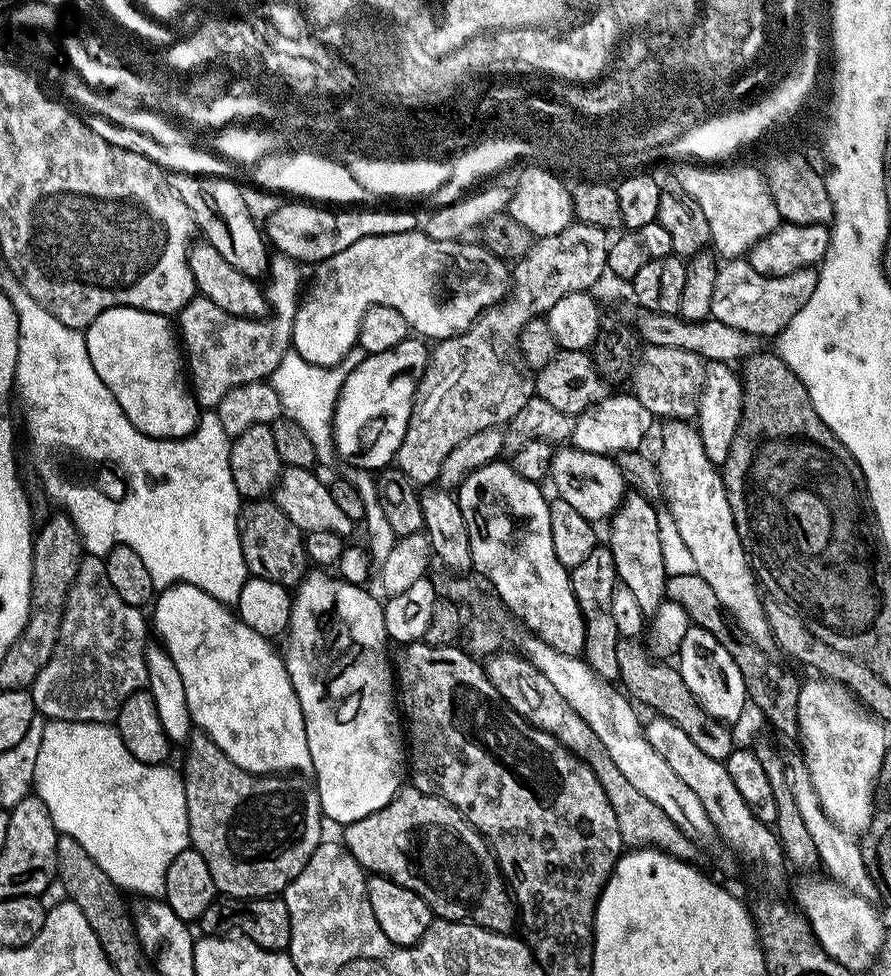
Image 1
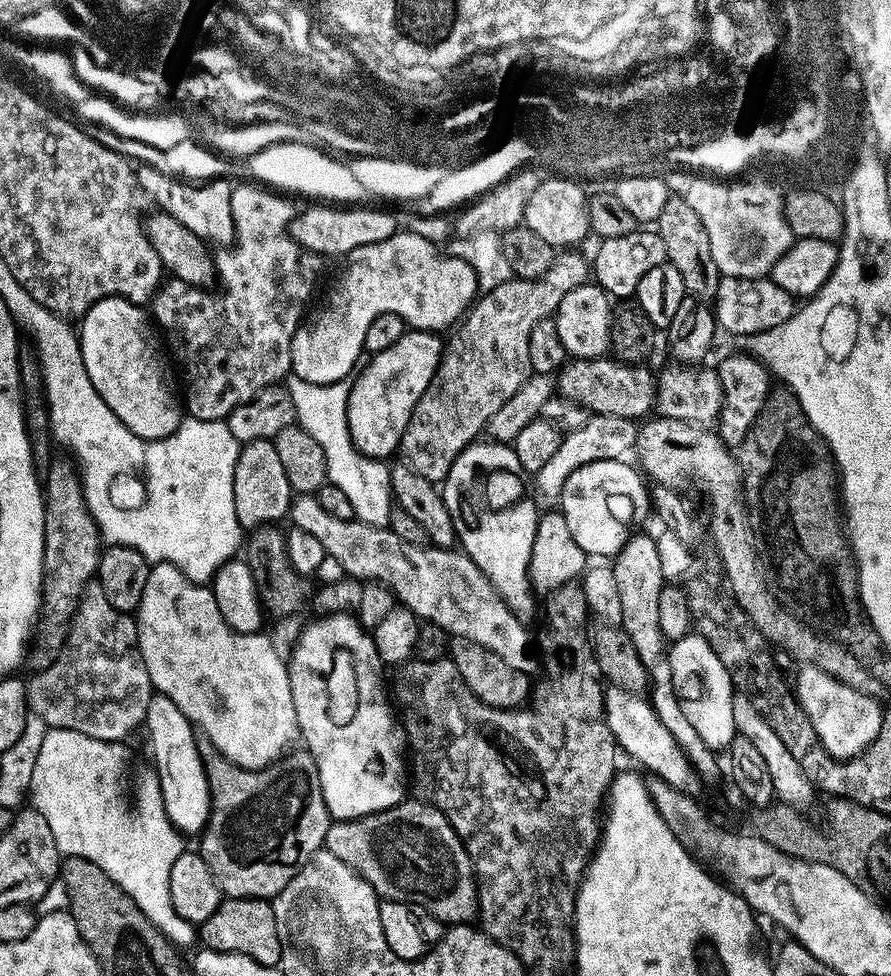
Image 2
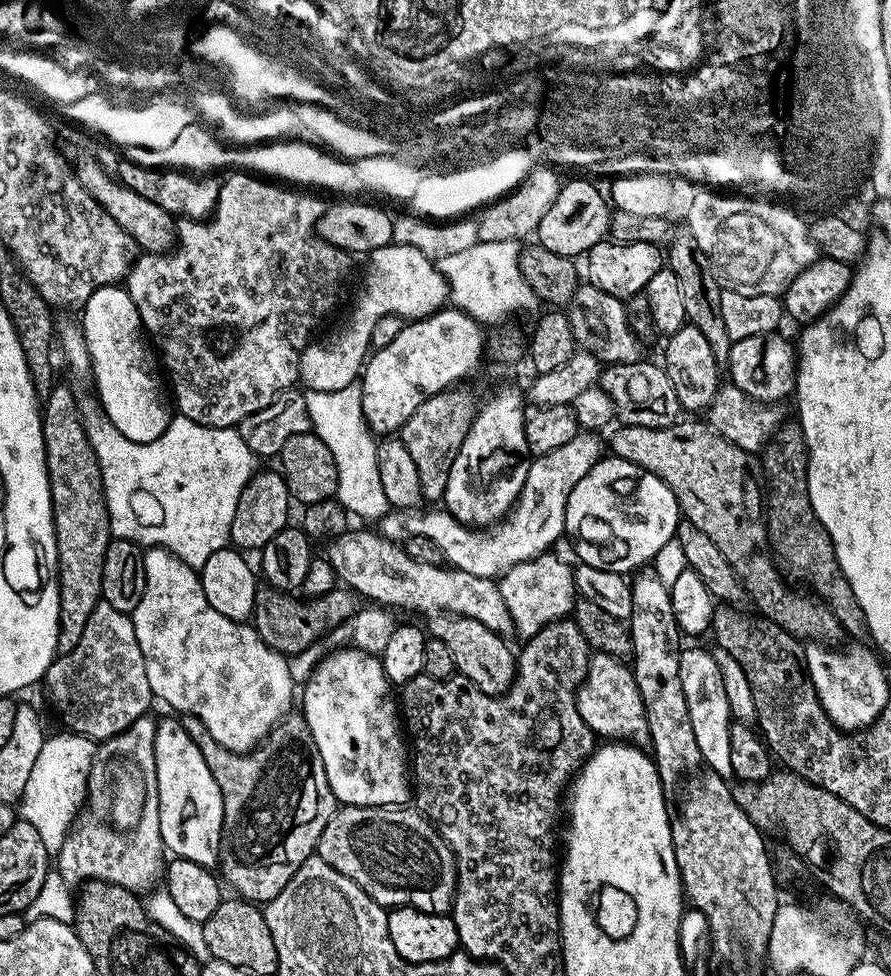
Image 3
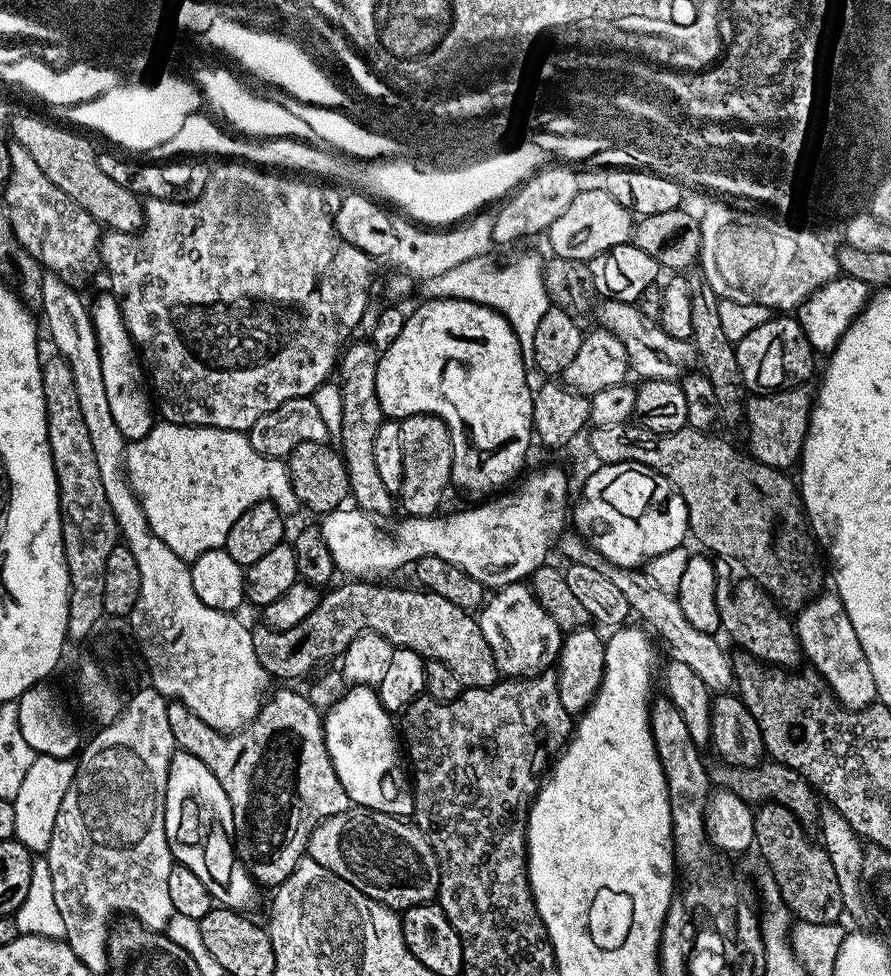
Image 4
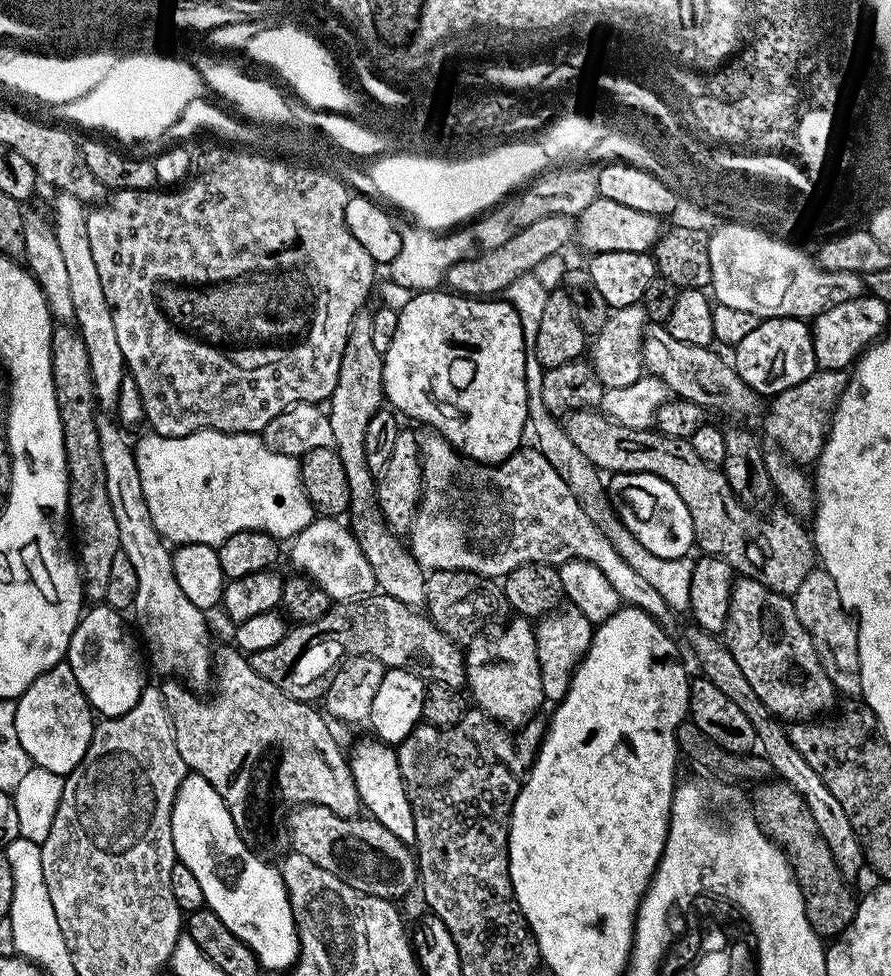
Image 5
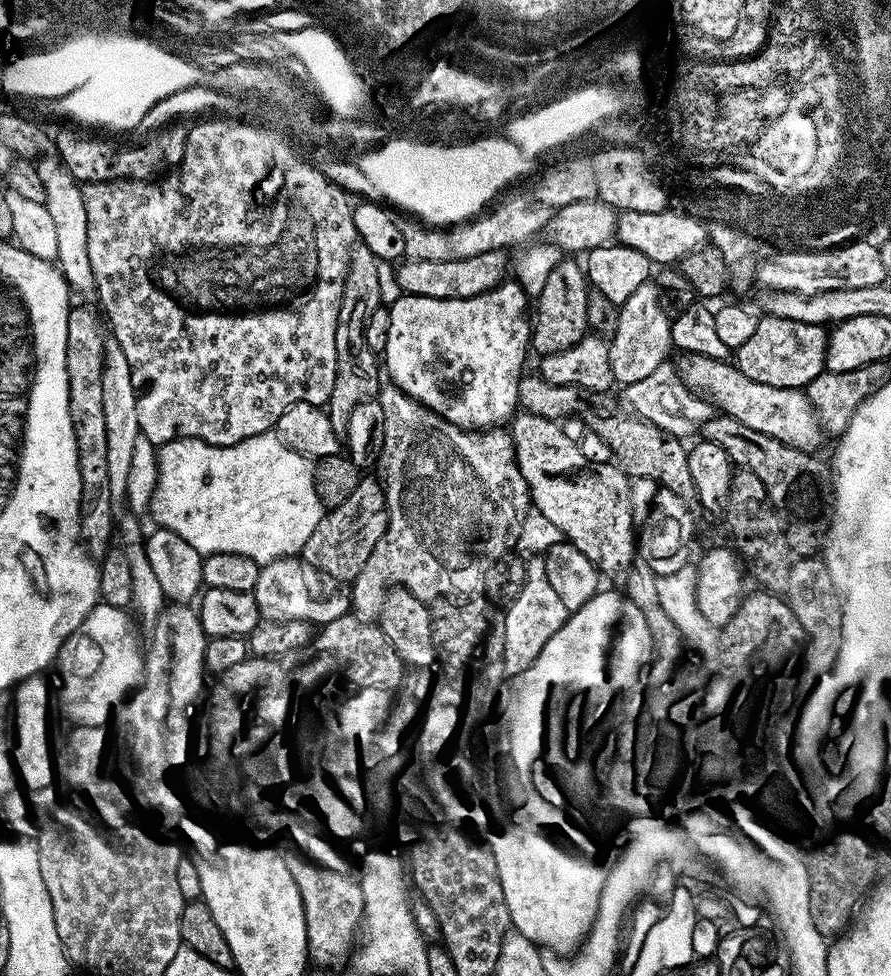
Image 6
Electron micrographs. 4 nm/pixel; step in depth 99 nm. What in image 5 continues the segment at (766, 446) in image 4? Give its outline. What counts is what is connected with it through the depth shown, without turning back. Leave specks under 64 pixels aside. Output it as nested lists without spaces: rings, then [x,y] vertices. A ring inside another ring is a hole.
[[[817,370],[810,374],[798,386],[790,386],[790,390],[782,390],[771,397],[772,404],[763,413],[764,432],[772,439],[771,443],[787,454],[795,464],[801,466],[815,465],[820,458],[820,451],[828,437],[828,429],[832,427],[832,413],[836,411],[836,403],[846,390],[849,373],[844,370]]]

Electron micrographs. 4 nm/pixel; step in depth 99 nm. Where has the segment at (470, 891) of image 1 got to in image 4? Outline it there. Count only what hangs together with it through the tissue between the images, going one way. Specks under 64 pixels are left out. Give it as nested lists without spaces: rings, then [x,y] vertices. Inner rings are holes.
[[[350,806],[344,812],[327,816],[310,834],[306,856],[318,862],[318,866],[326,866],[326,870],[350,882],[350,886],[362,890],[362,894],[383,904],[388,910],[407,910],[416,904],[427,904],[435,901],[440,891],[440,862],[423,832],[407,819],[371,812],[368,808]]]

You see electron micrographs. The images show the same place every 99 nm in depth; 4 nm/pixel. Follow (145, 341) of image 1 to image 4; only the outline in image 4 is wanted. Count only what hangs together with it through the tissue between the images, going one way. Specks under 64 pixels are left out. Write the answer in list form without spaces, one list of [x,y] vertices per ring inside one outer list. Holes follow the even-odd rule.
[[[105,294],[98,297],[96,305],[93,303],[90,311],[92,325],[98,338],[102,382],[106,382],[106,399],[110,402],[110,414],[114,414],[114,423],[117,424],[118,430],[122,430],[125,441],[140,440],[152,429],[154,404],[146,387],[146,372],[138,359],[138,349],[132,342],[131,334],[126,330],[120,313],[120,303],[116,301],[115,296]]]

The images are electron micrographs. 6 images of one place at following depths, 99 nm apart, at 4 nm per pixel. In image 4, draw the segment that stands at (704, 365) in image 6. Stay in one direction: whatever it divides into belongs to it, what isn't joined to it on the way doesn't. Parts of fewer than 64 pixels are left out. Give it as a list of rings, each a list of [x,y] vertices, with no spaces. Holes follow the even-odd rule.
[[[601,299],[594,316],[599,327],[613,332],[620,339],[622,346],[628,351],[631,371],[635,375],[637,372],[640,378],[679,381],[689,371],[688,363],[691,360],[693,363],[694,360],[693,345],[687,340],[670,338],[659,323],[647,320],[635,303],[627,304],[621,300]]]

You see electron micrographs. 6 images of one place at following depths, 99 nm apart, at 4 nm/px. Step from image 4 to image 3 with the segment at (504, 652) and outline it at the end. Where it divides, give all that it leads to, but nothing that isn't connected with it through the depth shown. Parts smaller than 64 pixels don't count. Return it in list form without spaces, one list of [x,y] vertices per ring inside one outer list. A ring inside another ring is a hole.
[[[554,552],[540,554],[514,566],[501,576],[498,586],[515,633],[526,640],[549,624],[567,617],[575,607],[575,571],[570,564],[568,566],[554,555]]]

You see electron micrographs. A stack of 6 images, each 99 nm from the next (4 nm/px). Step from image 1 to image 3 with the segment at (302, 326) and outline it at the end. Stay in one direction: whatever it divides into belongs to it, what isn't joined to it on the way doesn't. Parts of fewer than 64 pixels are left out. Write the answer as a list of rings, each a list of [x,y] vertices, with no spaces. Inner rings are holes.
[[[381,243],[368,260],[364,289],[356,300],[356,309],[348,316],[341,332],[329,340],[309,342],[301,354],[299,383],[314,391],[338,391],[358,380],[358,373],[370,355],[374,322],[386,314],[404,317],[405,321],[423,320],[449,303],[448,283],[436,269],[431,256],[414,246]]]

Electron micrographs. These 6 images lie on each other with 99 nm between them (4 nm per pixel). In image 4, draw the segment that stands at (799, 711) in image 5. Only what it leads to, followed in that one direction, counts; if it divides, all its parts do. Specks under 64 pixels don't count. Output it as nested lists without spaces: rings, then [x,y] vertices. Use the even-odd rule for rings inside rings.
[[[723,558],[717,559],[715,561],[715,566],[716,566],[716,589],[714,590],[714,598],[716,599],[716,609],[718,610],[718,618],[720,619],[719,627],[721,629],[725,628],[725,630],[728,631],[729,638],[732,639],[733,642],[737,644],[735,647],[745,652],[749,652],[751,656],[754,657],[755,660],[761,661],[768,666],[795,665],[792,663],[794,663],[796,660],[796,652],[798,656],[798,653],[801,651],[800,641],[797,637],[793,621],[791,619],[787,620],[787,618],[783,616],[783,614],[785,615],[785,613],[782,611],[781,605],[777,604],[776,601],[773,600],[772,597],[769,596],[768,593],[765,592],[764,589],[761,588],[760,585],[757,584],[755,580],[751,578],[743,578],[744,580],[739,580],[739,578],[736,577],[734,573],[732,573],[733,565],[729,563],[729,561]]]

